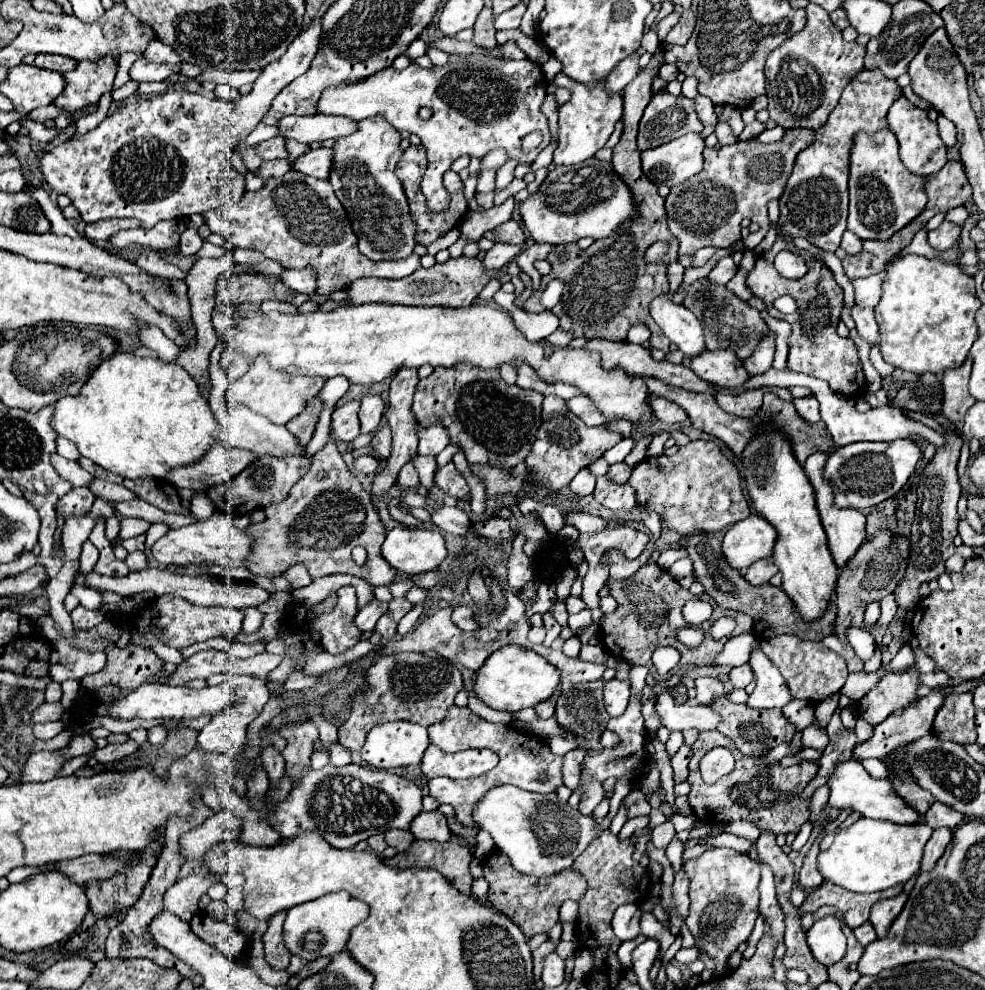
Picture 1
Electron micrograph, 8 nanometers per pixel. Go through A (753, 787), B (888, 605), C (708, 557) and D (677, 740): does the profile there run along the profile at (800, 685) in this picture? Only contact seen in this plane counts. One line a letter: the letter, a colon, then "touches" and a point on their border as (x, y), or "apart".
A: apart
B: apart
C: touches (791, 634)
D: apart

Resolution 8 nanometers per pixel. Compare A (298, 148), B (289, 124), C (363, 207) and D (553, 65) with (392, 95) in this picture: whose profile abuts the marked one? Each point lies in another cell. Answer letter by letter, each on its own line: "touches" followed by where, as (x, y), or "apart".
A: apart
B: touches (339, 115)
C: touches (384, 120)
D: touches (543, 73)

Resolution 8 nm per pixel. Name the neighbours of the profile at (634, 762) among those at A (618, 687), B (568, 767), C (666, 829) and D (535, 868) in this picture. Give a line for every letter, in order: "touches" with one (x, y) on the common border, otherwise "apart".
A: touches (624, 711)
B: touches (579, 770)
C: apart
D: touches (572, 806)

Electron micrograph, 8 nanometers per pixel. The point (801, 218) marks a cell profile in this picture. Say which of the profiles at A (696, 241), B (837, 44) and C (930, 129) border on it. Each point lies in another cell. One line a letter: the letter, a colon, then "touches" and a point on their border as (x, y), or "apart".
A: touches (794, 163)
B: touches (838, 100)
C: touches (889, 108)

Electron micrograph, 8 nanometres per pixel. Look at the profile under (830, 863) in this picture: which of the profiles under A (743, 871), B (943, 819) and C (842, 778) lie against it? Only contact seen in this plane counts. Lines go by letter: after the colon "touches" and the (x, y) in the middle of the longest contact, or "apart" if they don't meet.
A: apart
B: touches (927, 824)
C: touches (891, 820)

